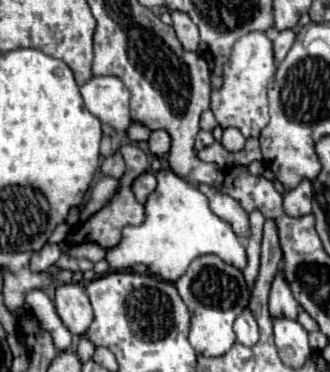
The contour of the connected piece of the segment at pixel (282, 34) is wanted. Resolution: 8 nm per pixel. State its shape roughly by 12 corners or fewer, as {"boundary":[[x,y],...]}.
{"boundary":[[278,31],[274,37],[274,55],[278,63],[290,51],[296,33]]}

